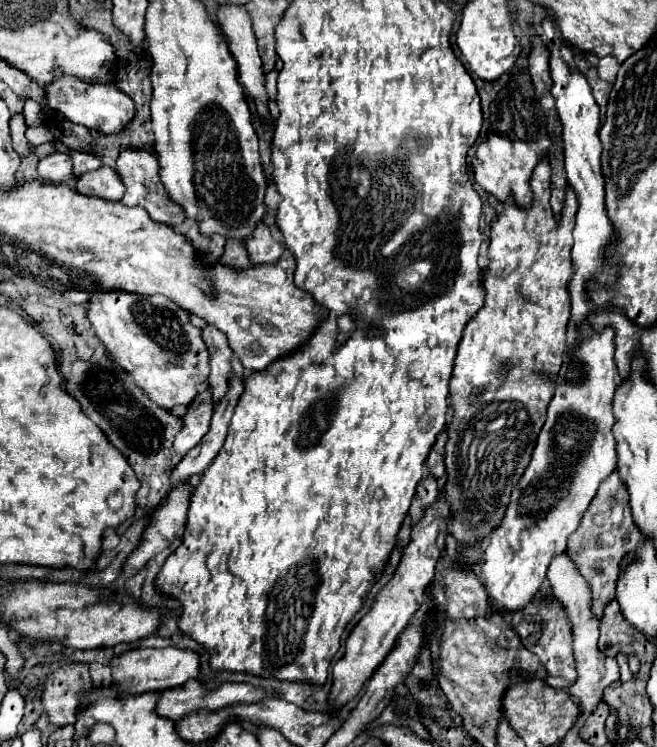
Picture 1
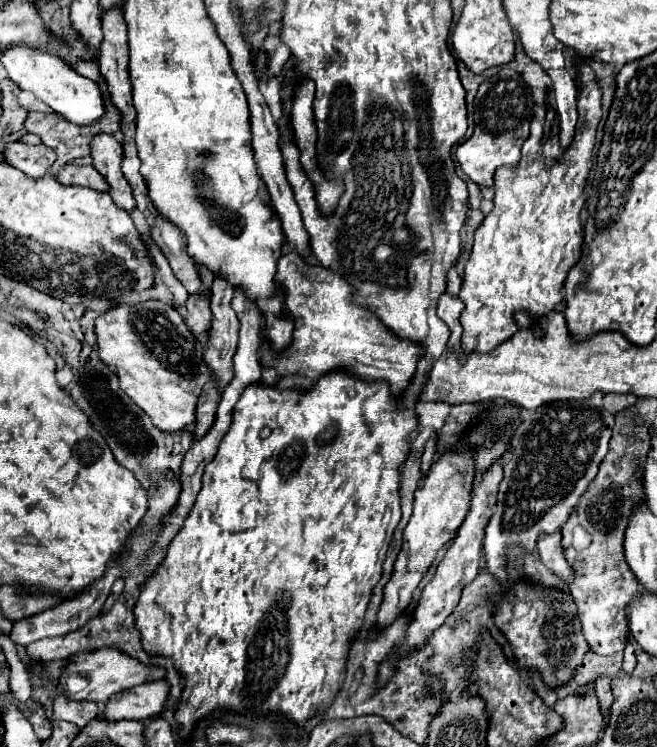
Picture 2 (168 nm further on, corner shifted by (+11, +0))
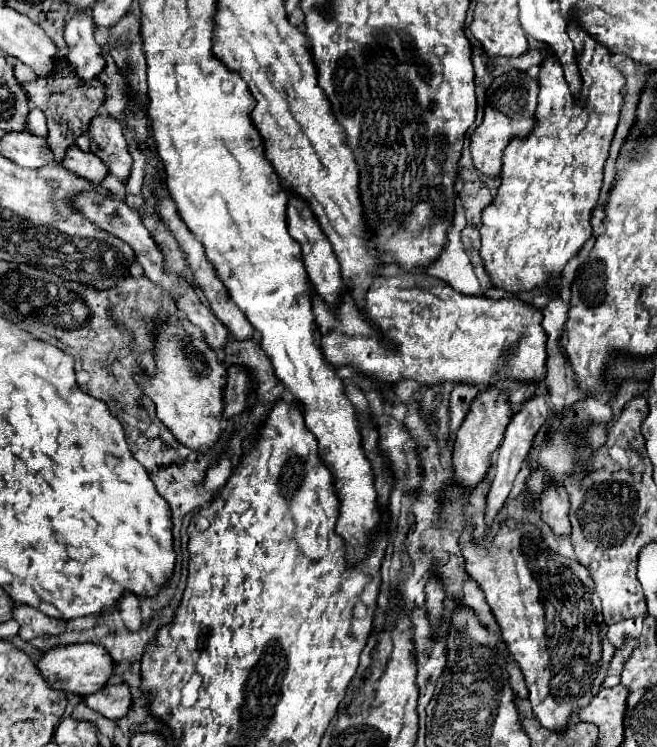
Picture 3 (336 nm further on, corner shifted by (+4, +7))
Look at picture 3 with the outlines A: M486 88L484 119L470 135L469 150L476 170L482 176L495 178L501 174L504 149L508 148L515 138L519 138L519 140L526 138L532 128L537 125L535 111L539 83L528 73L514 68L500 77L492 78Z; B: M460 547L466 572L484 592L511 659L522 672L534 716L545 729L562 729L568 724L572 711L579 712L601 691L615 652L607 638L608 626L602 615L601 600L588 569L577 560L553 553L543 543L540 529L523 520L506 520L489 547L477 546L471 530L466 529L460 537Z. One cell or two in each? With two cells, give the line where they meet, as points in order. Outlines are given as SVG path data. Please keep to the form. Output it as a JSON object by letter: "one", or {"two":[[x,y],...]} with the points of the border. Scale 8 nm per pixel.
{"A":"one","B":"one"}

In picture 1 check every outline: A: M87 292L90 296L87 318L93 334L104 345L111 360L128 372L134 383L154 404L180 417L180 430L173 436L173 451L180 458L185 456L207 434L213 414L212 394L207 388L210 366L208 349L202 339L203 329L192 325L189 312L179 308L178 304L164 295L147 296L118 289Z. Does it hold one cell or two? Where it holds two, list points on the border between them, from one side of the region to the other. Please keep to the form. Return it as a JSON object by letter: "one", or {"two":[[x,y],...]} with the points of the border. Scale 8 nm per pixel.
{"A":{"two":[[206,388],[195,396],[180,417]]}}

